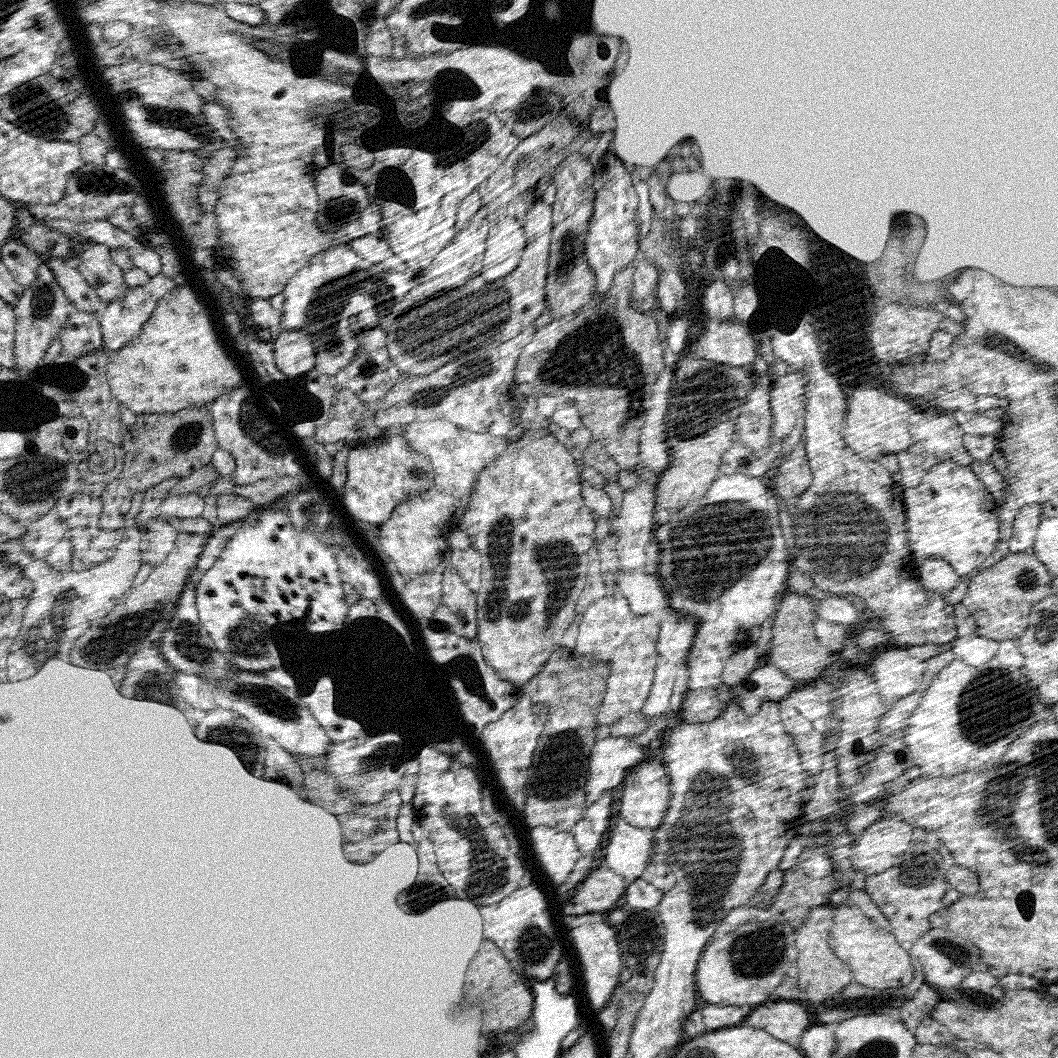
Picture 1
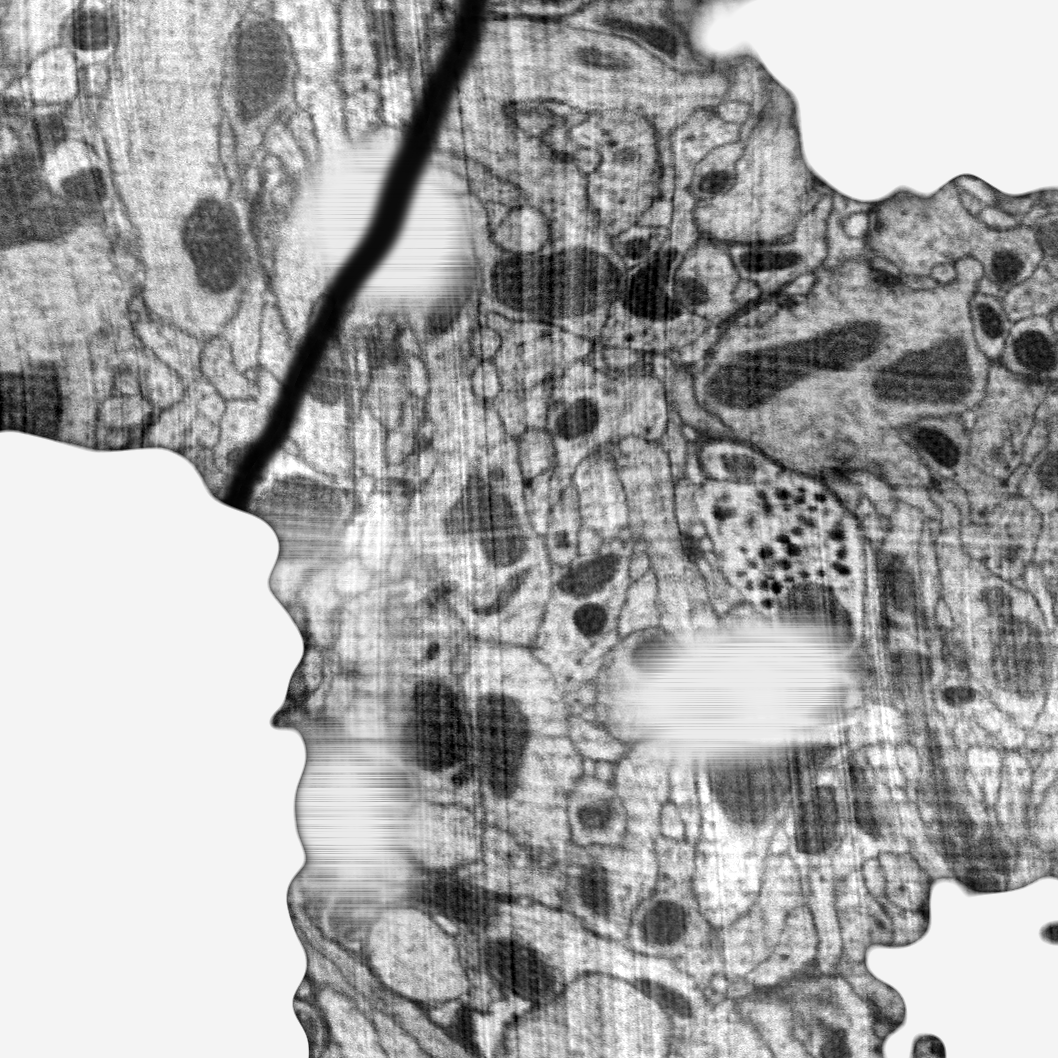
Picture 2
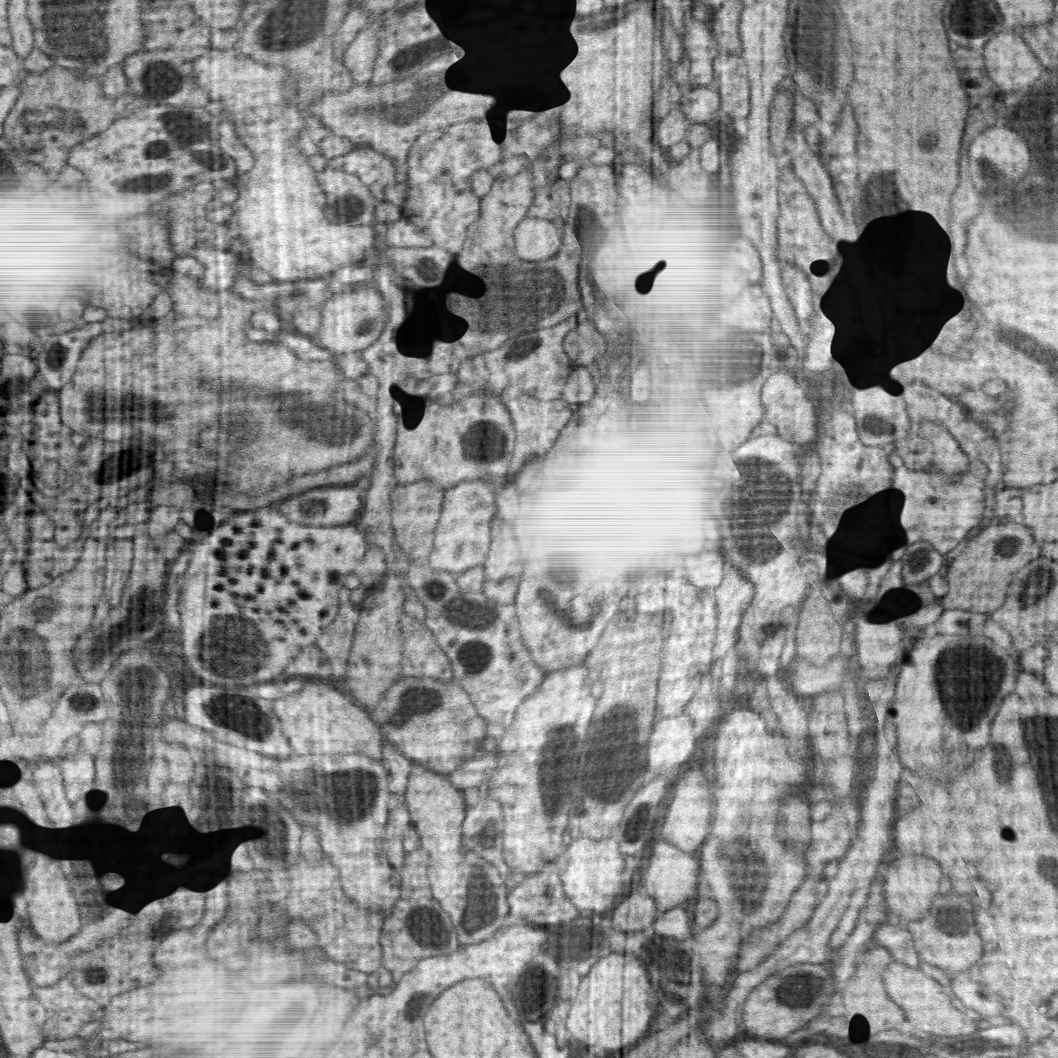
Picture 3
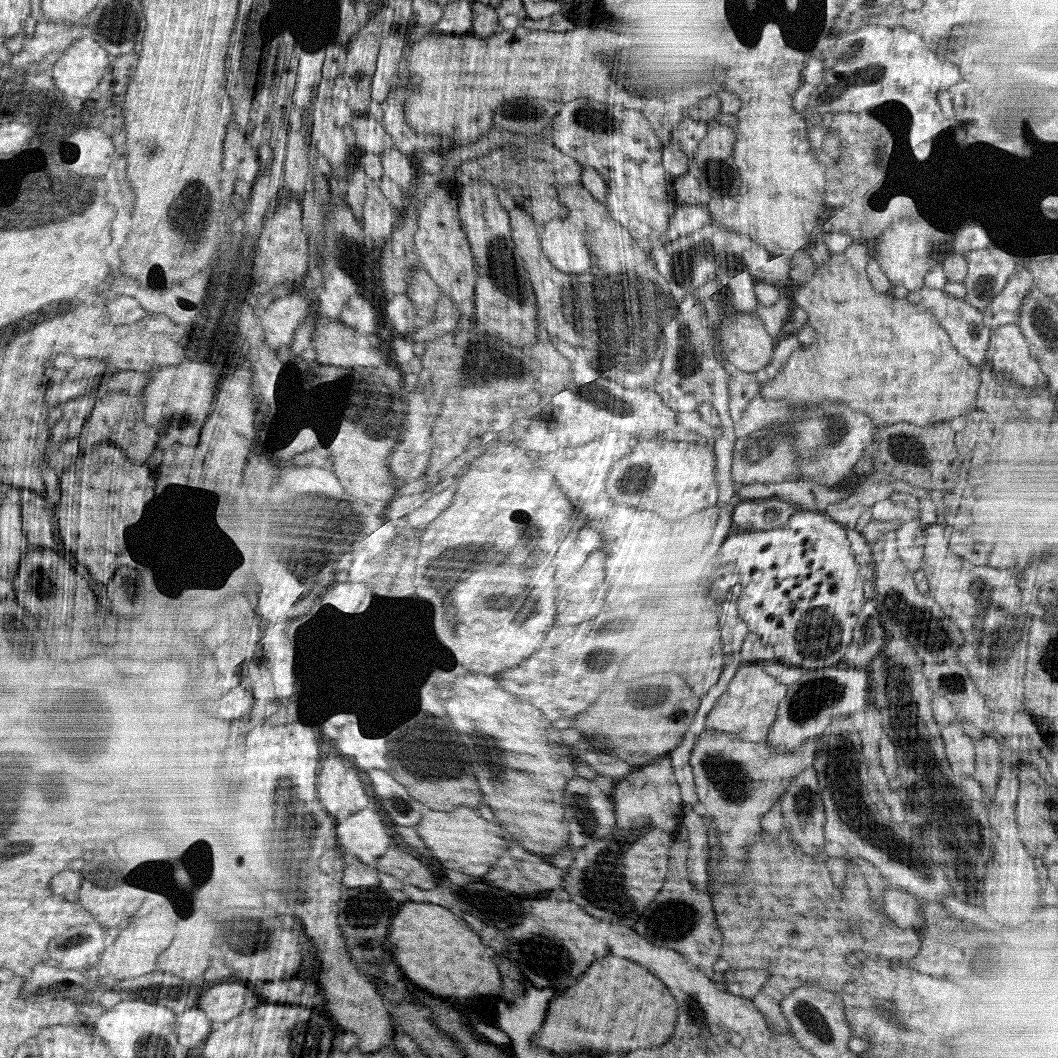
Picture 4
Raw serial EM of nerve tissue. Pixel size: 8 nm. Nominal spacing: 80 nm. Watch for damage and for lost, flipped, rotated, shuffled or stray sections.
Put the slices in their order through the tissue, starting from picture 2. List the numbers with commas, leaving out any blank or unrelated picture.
2, 3, 4, 1

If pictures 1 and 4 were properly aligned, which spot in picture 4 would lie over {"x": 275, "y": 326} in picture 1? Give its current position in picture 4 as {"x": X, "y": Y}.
{"x": 773, "y": 317}

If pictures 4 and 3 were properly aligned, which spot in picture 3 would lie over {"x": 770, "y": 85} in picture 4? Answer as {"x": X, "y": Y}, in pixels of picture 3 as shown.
{"x": 267, "y": 139}

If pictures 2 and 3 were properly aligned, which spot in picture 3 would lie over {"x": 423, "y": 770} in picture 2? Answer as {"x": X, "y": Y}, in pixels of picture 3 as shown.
{"x": 618, "y": 804}

